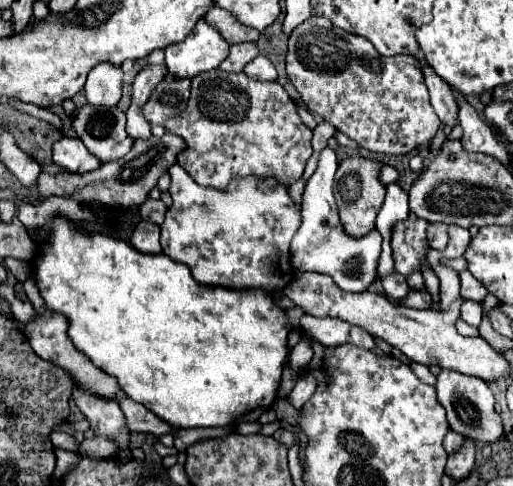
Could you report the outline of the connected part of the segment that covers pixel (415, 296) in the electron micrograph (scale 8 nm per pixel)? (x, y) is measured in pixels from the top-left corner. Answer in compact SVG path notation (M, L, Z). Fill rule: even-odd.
M410 291L410 295L404 301L400 301L400 305L412 307L412 309L430 309L432 299L428 291Z

